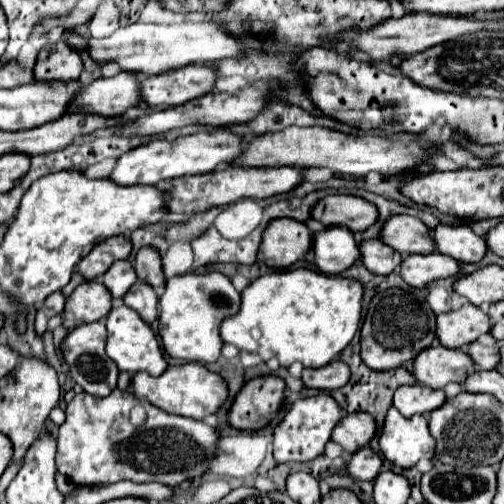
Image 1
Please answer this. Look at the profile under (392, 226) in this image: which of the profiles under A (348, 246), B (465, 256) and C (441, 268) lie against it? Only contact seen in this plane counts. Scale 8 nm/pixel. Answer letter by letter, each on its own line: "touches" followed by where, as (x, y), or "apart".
A: apart
B: touches (434, 241)
C: touches (420, 253)

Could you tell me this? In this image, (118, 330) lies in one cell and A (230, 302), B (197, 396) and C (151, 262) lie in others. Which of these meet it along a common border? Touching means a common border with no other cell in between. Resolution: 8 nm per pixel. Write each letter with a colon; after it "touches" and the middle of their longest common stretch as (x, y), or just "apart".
A: touches (160, 344)
B: touches (151, 374)
C: apart

